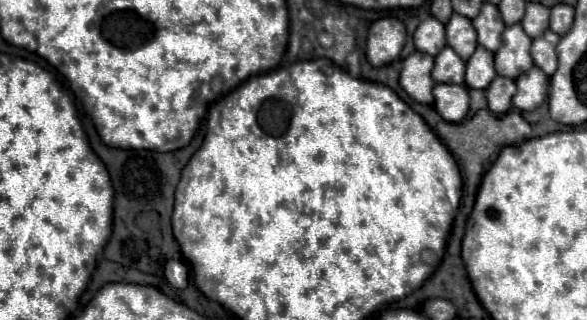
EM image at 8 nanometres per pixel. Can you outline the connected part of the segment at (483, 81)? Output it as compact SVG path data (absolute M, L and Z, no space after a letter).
M479 45L467 61L465 85L471 89L485 89L491 83L491 79L495 79L495 75L497 73L493 67L493 53Z

